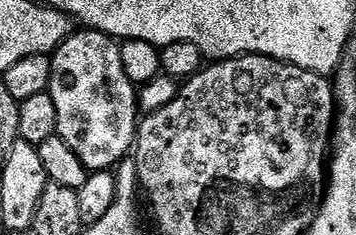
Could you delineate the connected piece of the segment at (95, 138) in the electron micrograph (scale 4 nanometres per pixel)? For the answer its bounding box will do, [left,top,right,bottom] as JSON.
[48,30,139,171]

